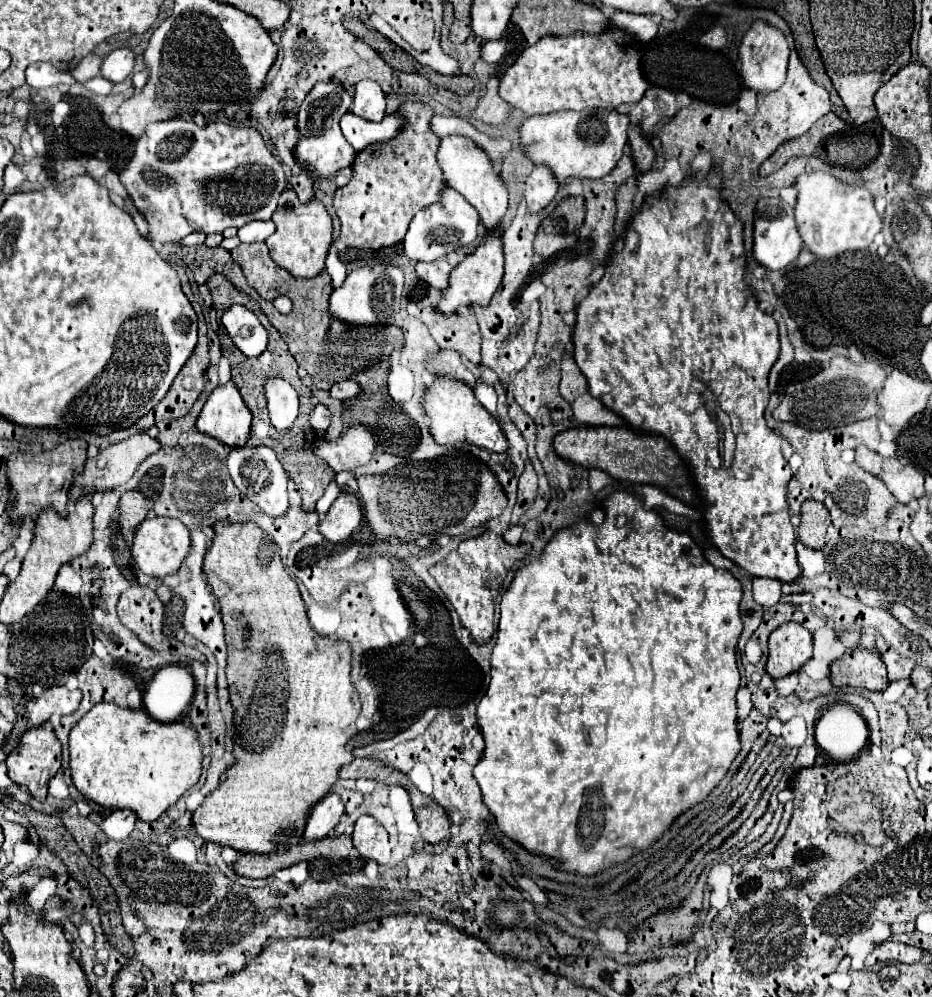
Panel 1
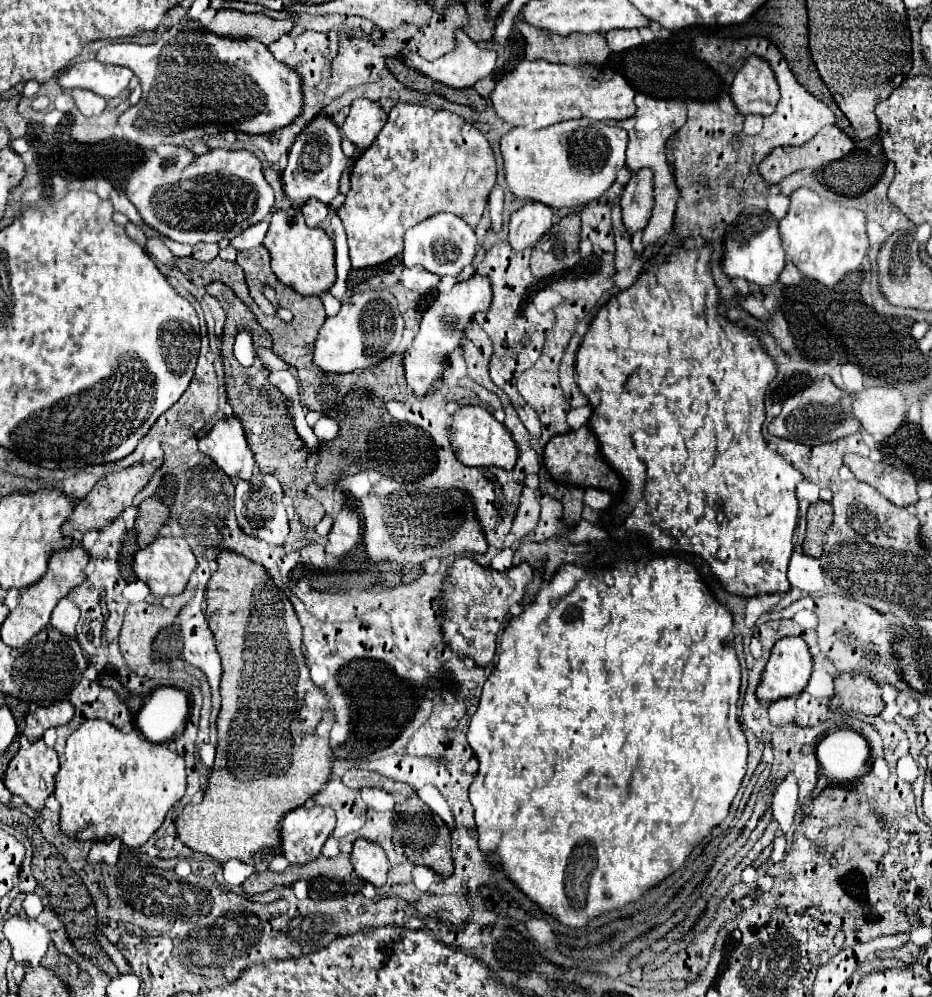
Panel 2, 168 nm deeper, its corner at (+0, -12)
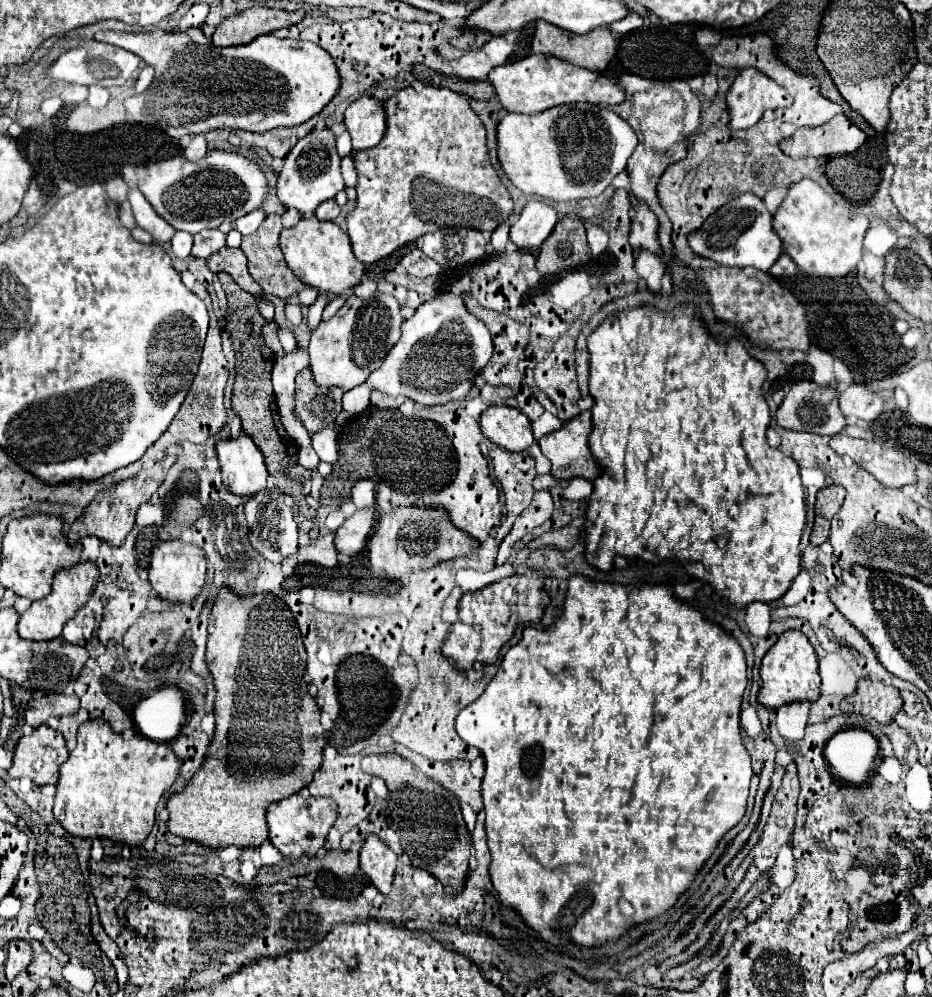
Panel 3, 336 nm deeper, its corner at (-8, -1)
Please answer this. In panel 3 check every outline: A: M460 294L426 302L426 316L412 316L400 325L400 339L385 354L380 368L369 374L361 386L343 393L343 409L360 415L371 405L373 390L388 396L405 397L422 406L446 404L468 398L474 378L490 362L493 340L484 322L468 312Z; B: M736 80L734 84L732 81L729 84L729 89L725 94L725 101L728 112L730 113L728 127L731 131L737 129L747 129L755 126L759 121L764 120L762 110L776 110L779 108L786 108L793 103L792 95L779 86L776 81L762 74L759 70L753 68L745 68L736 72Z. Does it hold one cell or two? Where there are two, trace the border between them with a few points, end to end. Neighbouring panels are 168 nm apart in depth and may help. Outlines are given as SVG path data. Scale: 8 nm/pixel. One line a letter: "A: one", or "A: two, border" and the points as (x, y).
A: one
B: one

